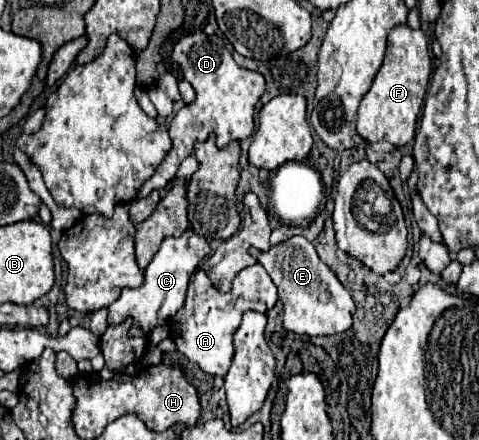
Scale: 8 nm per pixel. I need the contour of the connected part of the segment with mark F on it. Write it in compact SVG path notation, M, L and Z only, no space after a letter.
M399 25L391 31L387 41L387 53L381 69L377 71L369 91L361 99L357 113L357 133L367 143L387 141L395 147L411 143L417 129L417 119L423 107L431 75L431 57L423 31L413 31L407 25Z

